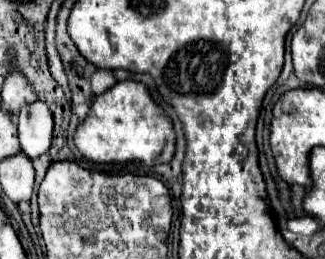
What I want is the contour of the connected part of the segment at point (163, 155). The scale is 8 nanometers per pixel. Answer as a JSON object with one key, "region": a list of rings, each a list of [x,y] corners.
{"region":[[[120,81],[90,103],[90,113],[74,131],[76,149],[94,163],[143,161],[149,166],[168,163],[174,155],[174,127],[164,111],[152,101],[146,85]]]}

